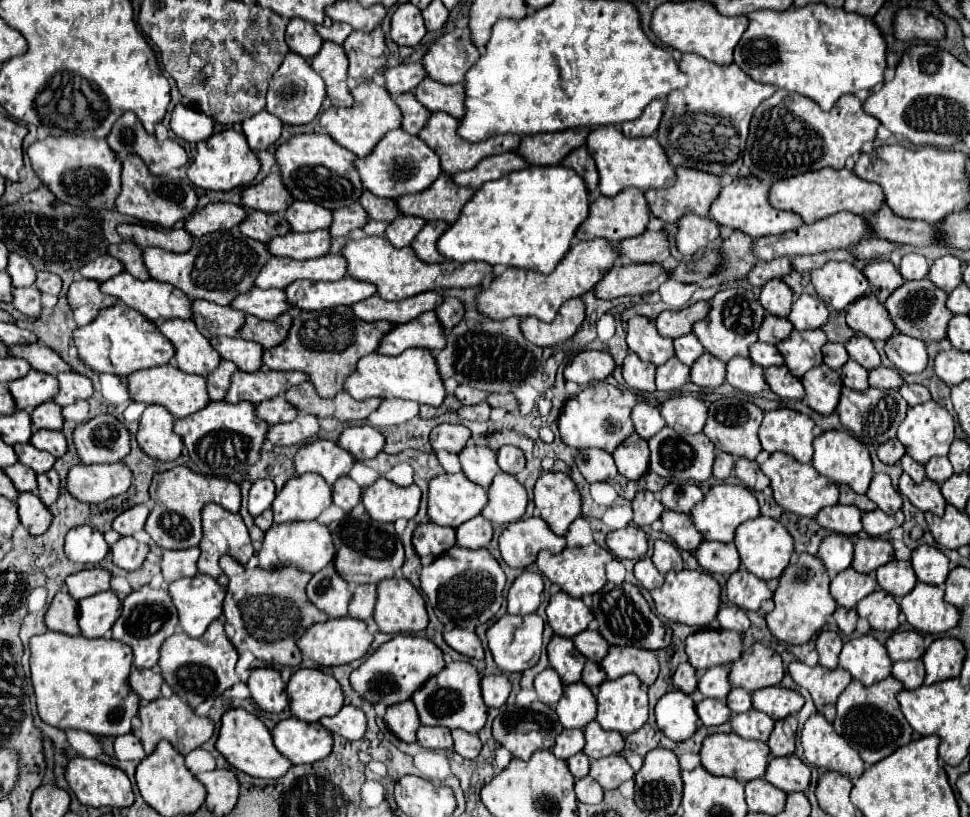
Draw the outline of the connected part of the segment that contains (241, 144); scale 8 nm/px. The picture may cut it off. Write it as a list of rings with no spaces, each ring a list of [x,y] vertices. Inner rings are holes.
[[[229,128],[229,130],[213,134],[209,140],[203,140],[197,144],[197,154],[187,170],[187,176],[199,188],[225,192],[225,190],[237,188],[237,186],[251,184],[253,178],[257,176],[259,168],[261,168],[261,162],[259,162],[257,154],[247,146],[245,134]]]

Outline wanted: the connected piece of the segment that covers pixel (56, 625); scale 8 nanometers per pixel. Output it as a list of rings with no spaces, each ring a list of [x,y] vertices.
[[[57,592],[45,614],[45,624],[49,630],[57,630],[69,636],[79,636],[77,614],[79,614],[77,600],[71,598],[67,592]]]

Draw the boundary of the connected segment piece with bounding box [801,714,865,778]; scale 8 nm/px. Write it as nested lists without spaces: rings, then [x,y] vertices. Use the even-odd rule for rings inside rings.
[[[813,714],[805,722],[801,730],[801,744],[807,762],[817,768],[835,770],[849,778],[859,778],[865,770],[861,756],[833,730],[833,726],[821,714]]]

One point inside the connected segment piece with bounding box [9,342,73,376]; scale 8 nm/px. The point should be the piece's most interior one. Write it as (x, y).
(41, 358)

